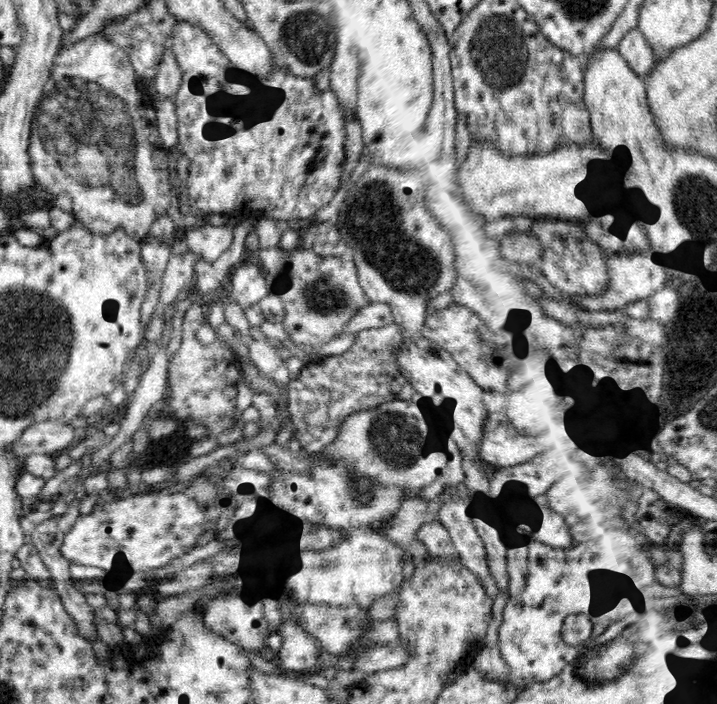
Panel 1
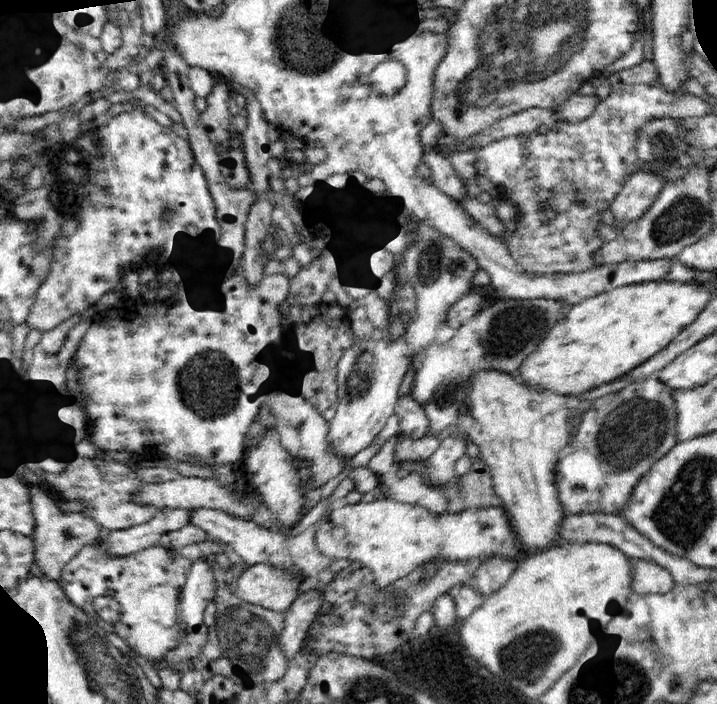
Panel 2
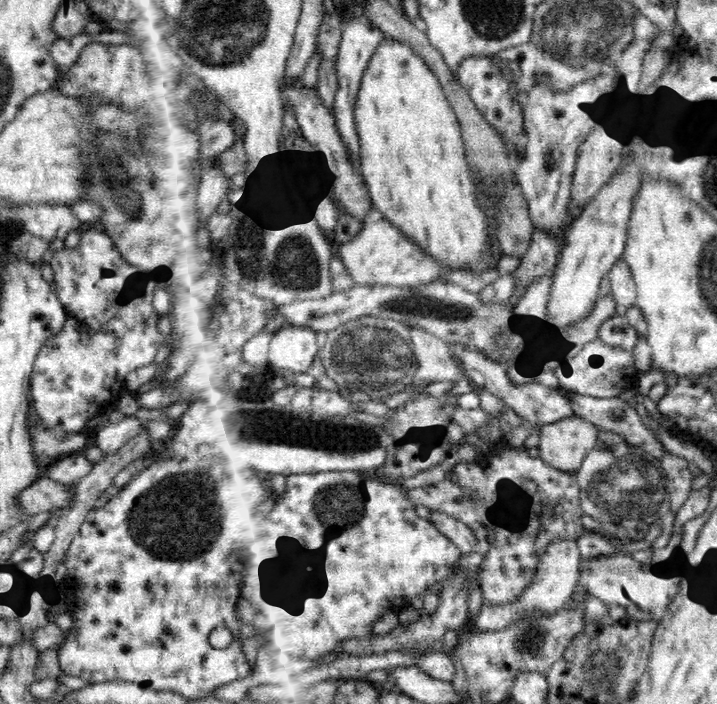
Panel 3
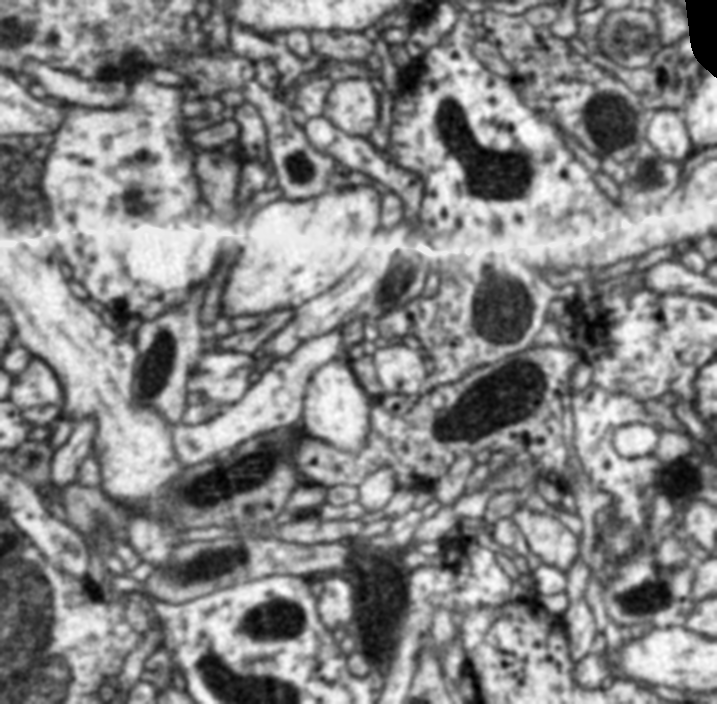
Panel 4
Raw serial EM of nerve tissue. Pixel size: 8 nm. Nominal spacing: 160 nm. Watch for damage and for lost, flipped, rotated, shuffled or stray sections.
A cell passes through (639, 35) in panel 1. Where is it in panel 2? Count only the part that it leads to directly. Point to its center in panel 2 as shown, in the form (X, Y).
(648, 578)

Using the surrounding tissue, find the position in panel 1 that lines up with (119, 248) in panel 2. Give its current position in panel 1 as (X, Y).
(211, 579)

